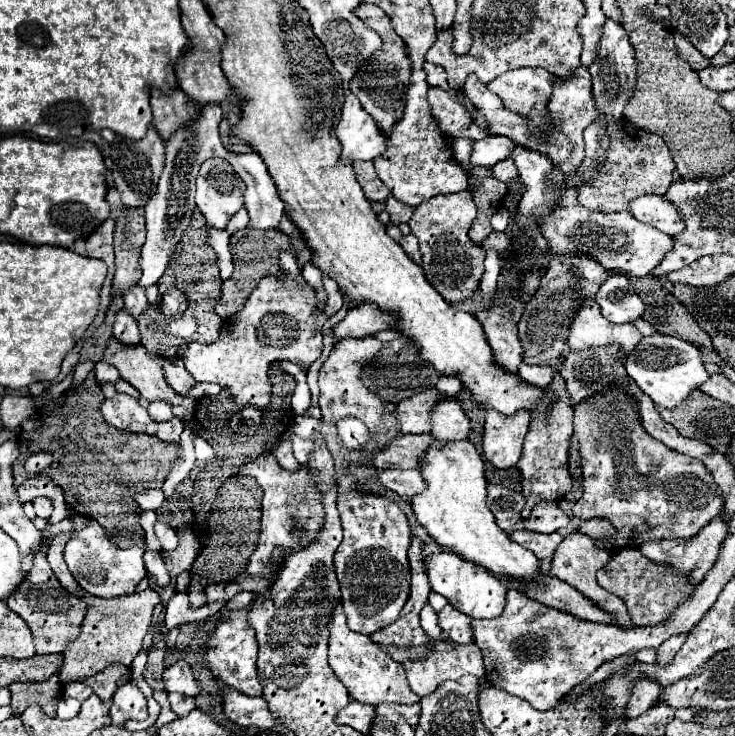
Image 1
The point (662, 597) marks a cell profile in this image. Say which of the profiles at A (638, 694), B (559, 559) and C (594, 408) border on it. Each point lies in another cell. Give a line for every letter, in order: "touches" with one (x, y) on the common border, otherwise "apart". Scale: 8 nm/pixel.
A: apart
B: touches (613, 592)
C: touches (625, 547)

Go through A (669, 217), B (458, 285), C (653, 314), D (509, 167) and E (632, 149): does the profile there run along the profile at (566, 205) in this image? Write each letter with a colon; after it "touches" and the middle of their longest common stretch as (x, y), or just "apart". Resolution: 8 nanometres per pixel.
A: touches (647, 224)
B: apart
C: touches (640, 276)
D: apart
E: touches (596, 210)

